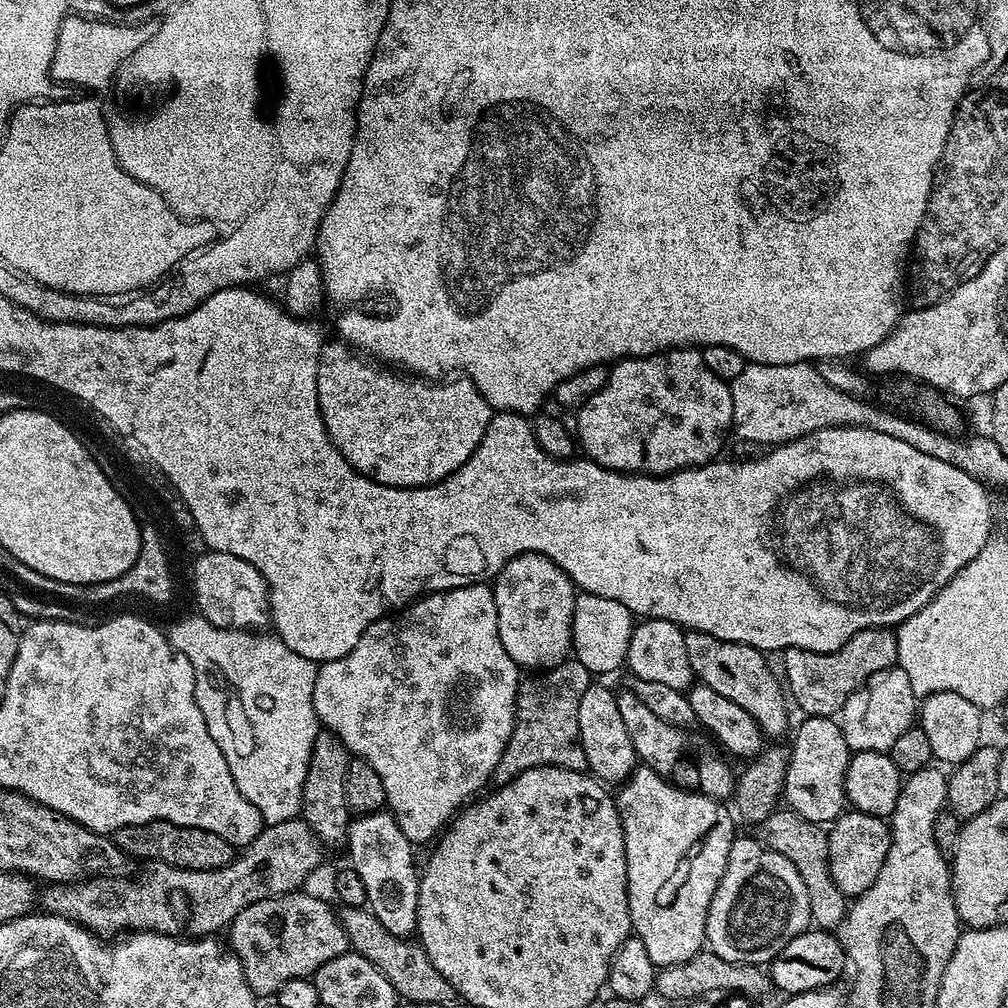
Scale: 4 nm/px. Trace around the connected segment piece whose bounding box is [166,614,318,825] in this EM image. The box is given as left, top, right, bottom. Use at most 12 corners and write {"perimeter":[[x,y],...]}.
{"perimeter":[[193,614],[167,629],[265,825],[301,815],[317,665]]}

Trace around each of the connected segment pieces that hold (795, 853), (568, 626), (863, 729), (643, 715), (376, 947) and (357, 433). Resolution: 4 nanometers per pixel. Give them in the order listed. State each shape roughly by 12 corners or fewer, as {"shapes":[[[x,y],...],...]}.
{"shapes":[[[770,813],[763,843],[794,862],[812,924],[839,929],[846,897],[830,874],[827,831]],[[537,552],[492,584],[517,667],[567,659],[577,591]],[[906,670],[870,674],[838,713],[852,752],[891,753],[918,720]],[[616,701],[636,755],[674,784],[733,795],[734,771],[703,731]],[[367,907],[338,915],[401,1001],[448,1004],[454,986],[419,943],[390,934]],[[320,349],[332,444],[386,486],[474,454],[494,409],[473,380]]]}

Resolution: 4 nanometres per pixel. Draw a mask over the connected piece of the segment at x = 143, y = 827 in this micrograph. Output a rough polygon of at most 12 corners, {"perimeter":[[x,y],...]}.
{"perimeter":[[165,820],[122,826],[110,839],[130,858],[186,870],[234,855],[218,834]]}

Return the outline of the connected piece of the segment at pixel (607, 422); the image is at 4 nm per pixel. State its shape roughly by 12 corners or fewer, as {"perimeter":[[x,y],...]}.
{"perimeter":[[702,351],[615,361],[575,413],[587,459],[667,476],[721,455]]}

